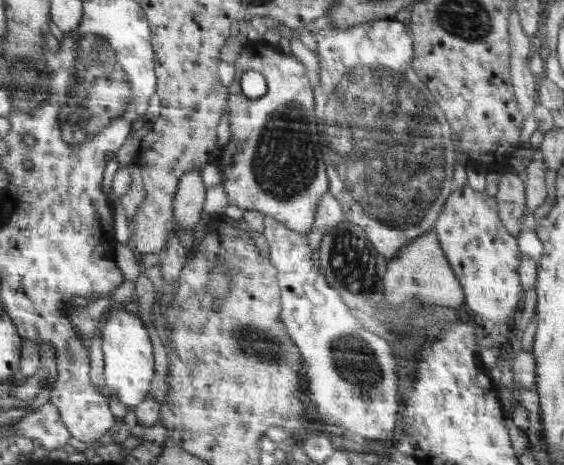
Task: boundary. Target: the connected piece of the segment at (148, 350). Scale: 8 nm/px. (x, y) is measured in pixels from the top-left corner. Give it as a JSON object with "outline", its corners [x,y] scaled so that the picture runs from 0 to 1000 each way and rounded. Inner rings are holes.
{"outline":[[[202,662],[195,671],[195,684],[184,692],[181,727],[184,727],[181,753],[184,753],[184,778],[188,778],[188,791],[184,791],[188,834],[223,877],[234,877],[234,882],[248,877],[248,869],[255,869],[266,856],[262,847],[270,839],[270,817],[277,813],[273,744],[262,710],[245,688],[245,680],[234,680],[213,662]]]}

